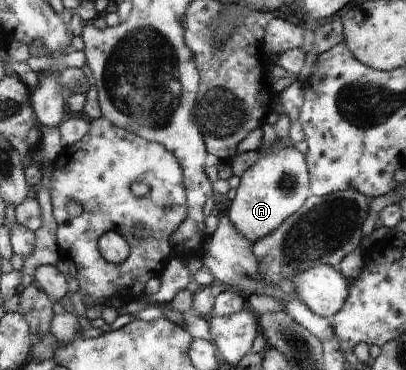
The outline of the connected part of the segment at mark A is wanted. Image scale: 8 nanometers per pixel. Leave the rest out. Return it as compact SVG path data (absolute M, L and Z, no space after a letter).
M276 145L258 147L261 157L242 175L236 196L227 209L232 225L252 245L272 234L285 219L296 213L308 201L308 170L304 154L293 145L282 148Z

